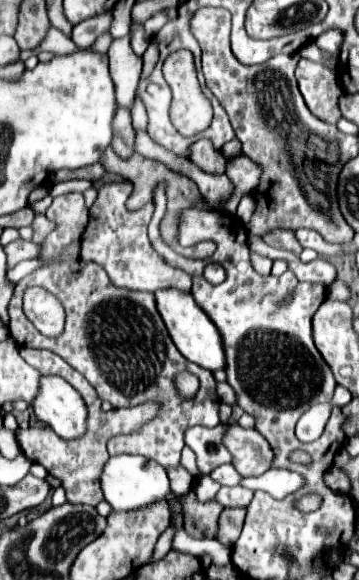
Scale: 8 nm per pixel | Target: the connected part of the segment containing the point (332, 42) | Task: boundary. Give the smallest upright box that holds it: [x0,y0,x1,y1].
[314,29,342,55]

